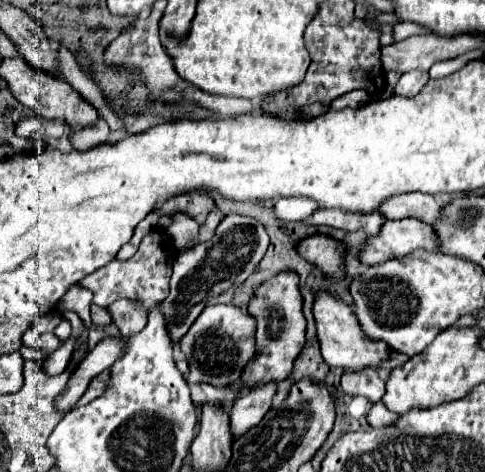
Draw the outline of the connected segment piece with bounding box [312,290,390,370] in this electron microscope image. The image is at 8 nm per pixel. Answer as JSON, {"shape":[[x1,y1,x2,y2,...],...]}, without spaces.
{"shape":[[320,290,316,292,316,304,312,304,312,314,316,320,316,330,318,330,318,342,322,350,322,358,330,366,340,366,344,370,364,370,368,366,378,366,384,362,390,354,390,348,380,342,368,338,362,330,360,324,348,304,338,300,336,296]]}

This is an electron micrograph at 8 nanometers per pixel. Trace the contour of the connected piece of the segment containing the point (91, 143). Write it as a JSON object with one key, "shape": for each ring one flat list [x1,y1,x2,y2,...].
{"shape":[[98,118,96,124,72,132,72,134,70,134,70,142,72,142,72,148,74,148,74,150,86,152,86,150,90,150,90,148,96,148,96,146,104,144,106,138,108,138,108,134,110,134,108,124,106,124,102,118]]}

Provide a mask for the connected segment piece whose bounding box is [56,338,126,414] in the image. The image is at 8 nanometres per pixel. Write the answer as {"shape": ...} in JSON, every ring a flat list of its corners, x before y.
{"shape":[[104,338,100,344,96,344,96,348,88,352,88,356,76,366,76,372,72,372,68,388,64,388,64,392,60,392,60,396,56,398,56,408,60,408,60,412,64,414,72,410,80,396,86,392,90,380,102,370,108,370,118,360,120,352,124,350,124,344,126,338]]}

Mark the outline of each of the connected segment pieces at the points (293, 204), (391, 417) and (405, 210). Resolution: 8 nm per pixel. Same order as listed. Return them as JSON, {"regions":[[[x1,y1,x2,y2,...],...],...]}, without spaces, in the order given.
{"regions":[[[280,198,274,206,276,218,280,218,284,222,304,220,316,210,318,210,318,204,314,200,308,200,308,198]],[[376,402,374,406,372,406,372,410,366,414,366,420,368,420,368,424,370,426,374,426,374,428,388,428,388,426,392,426,394,422,396,422,396,414,392,414,390,410,386,410,386,406,382,404,382,402]],[[410,192,384,200,378,212,388,220,400,220,412,216,416,220,424,220,426,224,434,224,434,220,440,216,440,210,442,206,436,202,434,196,422,192]]]}

